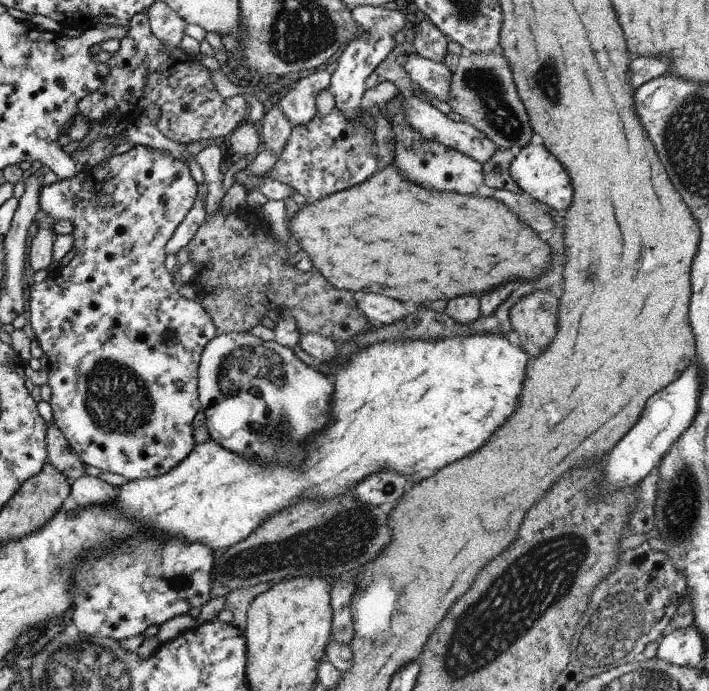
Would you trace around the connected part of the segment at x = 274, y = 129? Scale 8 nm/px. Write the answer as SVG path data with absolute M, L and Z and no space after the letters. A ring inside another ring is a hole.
M277 105L263 114L258 123L258 134L260 135L263 149L271 150L277 156L281 153L284 143L290 136L290 129L293 127L290 121L280 112Z

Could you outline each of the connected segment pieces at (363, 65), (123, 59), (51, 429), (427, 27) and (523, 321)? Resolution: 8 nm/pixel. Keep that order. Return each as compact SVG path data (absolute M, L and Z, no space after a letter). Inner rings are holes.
M362 5L350 12L352 20L357 24L357 36L339 49L334 60L337 62L335 72L330 75L329 90L334 97L335 107L346 119L360 119L359 109L363 108L361 97L365 90L364 81L396 46L394 36L405 26L405 16L400 10L388 10L383 6Z
M144 12L135 14L128 23L126 36L120 39L119 49L105 62L108 74L99 89L78 101L77 113L89 124L101 123L111 115L123 124L131 125L145 106L154 103L160 109L156 123L159 133L175 145L189 144L233 131L247 119L248 104L241 95L223 99L210 82L209 74L196 60L178 46L167 53L151 34Z
M52 424L46 428L44 437L46 461L69 481L73 482L85 473L82 463L75 452L72 452L60 431Z
M427 19L415 25L413 30L415 38L411 46L414 52L422 58L442 62L447 54L449 40Z
M537 289L510 307L510 326L519 336L520 348L529 357L537 356L555 336L555 312L557 298L547 289Z

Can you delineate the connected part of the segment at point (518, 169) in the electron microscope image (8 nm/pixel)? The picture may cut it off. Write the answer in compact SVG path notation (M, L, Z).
M528 143L525 147L521 147L519 154L512 159L508 172L511 181L515 182L522 193L547 209L566 210L570 206L573 194L571 194L569 178L561 164L542 145Z

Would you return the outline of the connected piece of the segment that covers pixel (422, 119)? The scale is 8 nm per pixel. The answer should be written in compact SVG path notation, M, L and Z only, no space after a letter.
M404 94L400 98L400 106L402 107L402 114L406 115L406 124L411 130L417 132L420 138L437 142L447 149L455 150L475 160L479 165L485 163L497 150L493 142L488 140L481 132L478 132L472 125L449 120L447 116L429 105L427 101L416 98L414 95Z

